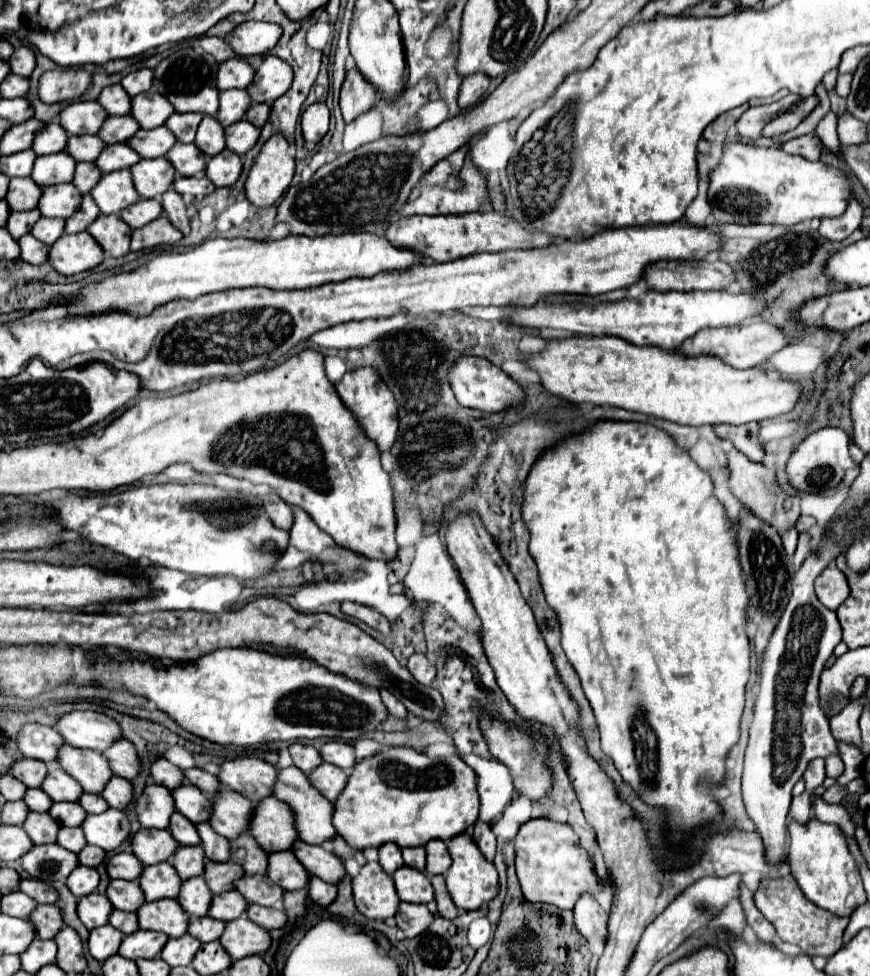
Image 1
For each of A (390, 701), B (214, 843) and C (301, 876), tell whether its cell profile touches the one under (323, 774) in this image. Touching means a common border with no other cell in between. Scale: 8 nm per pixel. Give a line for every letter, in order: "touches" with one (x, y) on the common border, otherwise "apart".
A: apart
B: apart
C: apart

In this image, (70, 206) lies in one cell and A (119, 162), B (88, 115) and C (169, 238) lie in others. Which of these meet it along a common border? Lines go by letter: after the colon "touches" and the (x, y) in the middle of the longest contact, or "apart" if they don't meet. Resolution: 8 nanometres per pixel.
A: apart
B: apart
C: apart

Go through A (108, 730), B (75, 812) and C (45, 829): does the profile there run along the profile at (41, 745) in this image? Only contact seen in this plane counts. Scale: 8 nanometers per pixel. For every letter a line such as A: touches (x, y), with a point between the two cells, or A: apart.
A: touches (60, 734)
B: apart
C: apart

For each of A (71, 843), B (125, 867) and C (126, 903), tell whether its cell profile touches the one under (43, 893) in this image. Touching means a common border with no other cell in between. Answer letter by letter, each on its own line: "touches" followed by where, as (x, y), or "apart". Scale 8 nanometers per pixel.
A: apart
B: apart
C: apart

